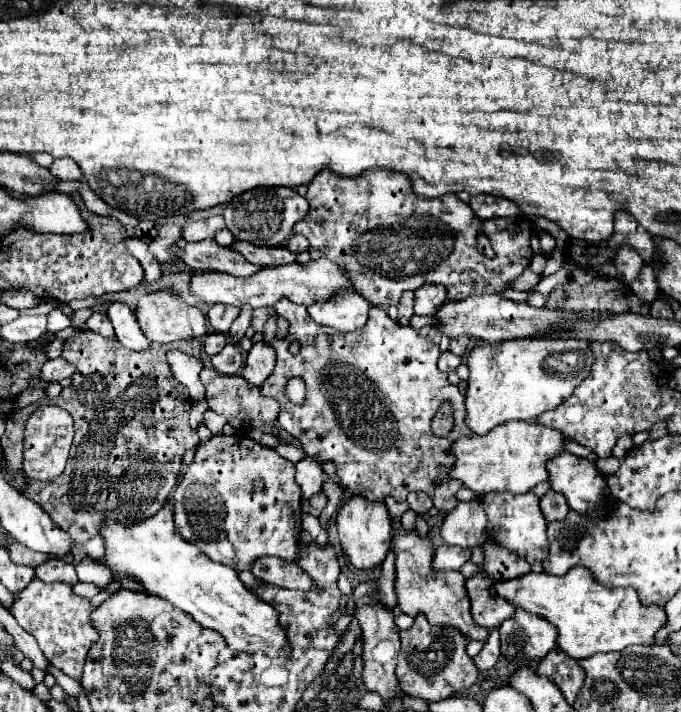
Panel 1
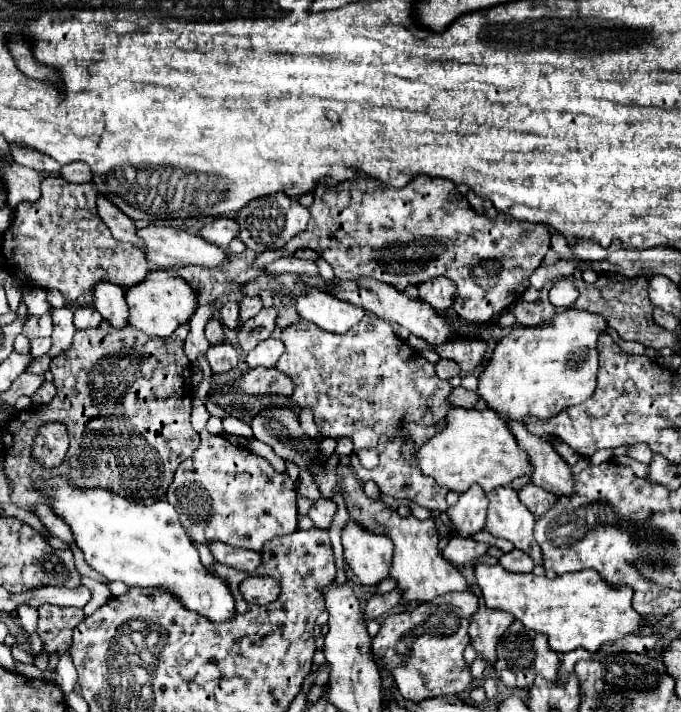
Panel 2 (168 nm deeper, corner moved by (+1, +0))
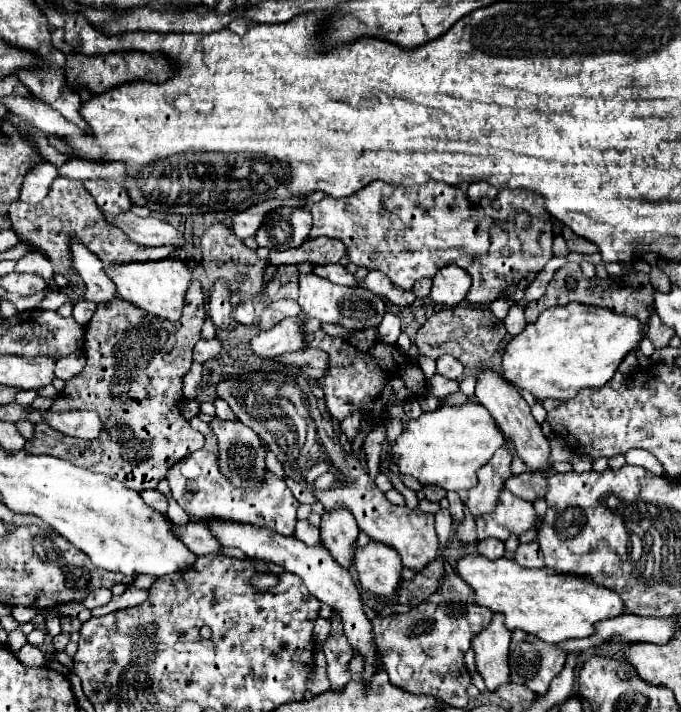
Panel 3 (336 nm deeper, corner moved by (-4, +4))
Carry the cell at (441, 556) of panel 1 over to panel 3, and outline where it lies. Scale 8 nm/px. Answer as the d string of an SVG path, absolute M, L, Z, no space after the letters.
M485 539L477 543L477 553L485 555L489 559L499 559L505 553L505 545L499 539Z

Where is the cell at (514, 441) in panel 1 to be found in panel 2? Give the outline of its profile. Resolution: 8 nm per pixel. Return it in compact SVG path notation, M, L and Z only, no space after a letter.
M454 407L446 417L446 429L420 447L418 465L422 473L434 477L438 485L458 493L468 491L474 483L488 493L496 487L510 485L516 477L530 475L530 457L518 447L514 435L510 435L506 421L488 409L468 411Z

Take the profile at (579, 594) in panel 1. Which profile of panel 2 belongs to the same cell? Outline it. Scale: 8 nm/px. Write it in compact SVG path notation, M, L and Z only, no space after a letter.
M496 563L496 565L476 565L474 575L476 575L476 583L482 589L486 607L508 611L516 619L520 619L528 629L544 633L548 637L550 649L560 653L560 655L570 653L578 647L586 649L590 655L596 655L602 649L602 645L612 643L616 639L622 639L626 635L634 635L634 633L638 633L638 627L646 627L646 623L648 623L644 615L638 615L632 609L632 589L630 587L606 583L592 569L584 569L584 571L576 571L576 573L568 573L568 575L548 579L544 575L536 577L532 573L516 575L516 573L510 573L502 565Z

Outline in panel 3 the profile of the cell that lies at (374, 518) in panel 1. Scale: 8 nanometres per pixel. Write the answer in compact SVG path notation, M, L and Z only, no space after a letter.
M371 541L359 547L355 555L355 569L365 591L379 597L393 597L401 585L401 559L393 547Z

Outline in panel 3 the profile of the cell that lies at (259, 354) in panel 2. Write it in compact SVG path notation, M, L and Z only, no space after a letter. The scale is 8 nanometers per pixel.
M301 317L283 319L269 331L261 331L257 337L253 337L251 347L259 357L275 357L303 349L303 325L305 321Z

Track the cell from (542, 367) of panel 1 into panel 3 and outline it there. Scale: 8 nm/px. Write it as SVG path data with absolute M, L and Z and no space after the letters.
M569 303L563 307L551 307L539 315L539 319L525 327L525 331L513 337L503 355L503 377L517 385L519 389L531 391L537 399L569 399L575 397L579 389L585 387L603 387L617 371L623 357L639 349L639 343L645 337L643 323L637 317L627 317L613 313L611 309Z

